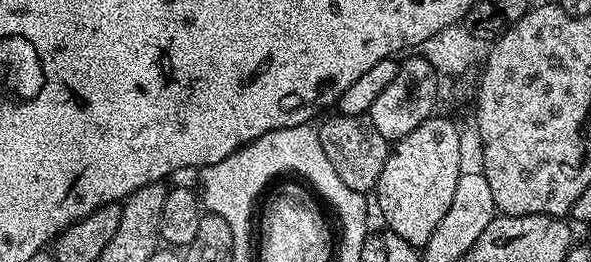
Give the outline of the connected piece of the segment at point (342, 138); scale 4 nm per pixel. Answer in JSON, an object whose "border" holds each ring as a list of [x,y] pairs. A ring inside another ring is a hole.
{"border":[[[338,113],[337,118],[329,118],[322,126],[316,127],[319,144],[323,144],[323,152],[327,160],[335,168],[335,173],[347,188],[368,195],[376,191],[377,181],[383,172],[383,164],[387,164],[391,149],[390,139],[377,131],[375,124],[368,116],[347,116]]]}

